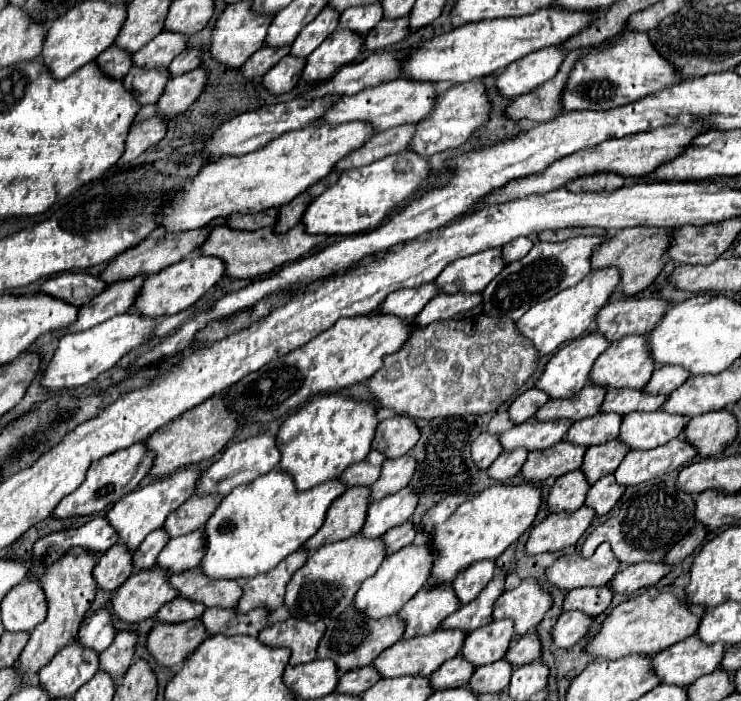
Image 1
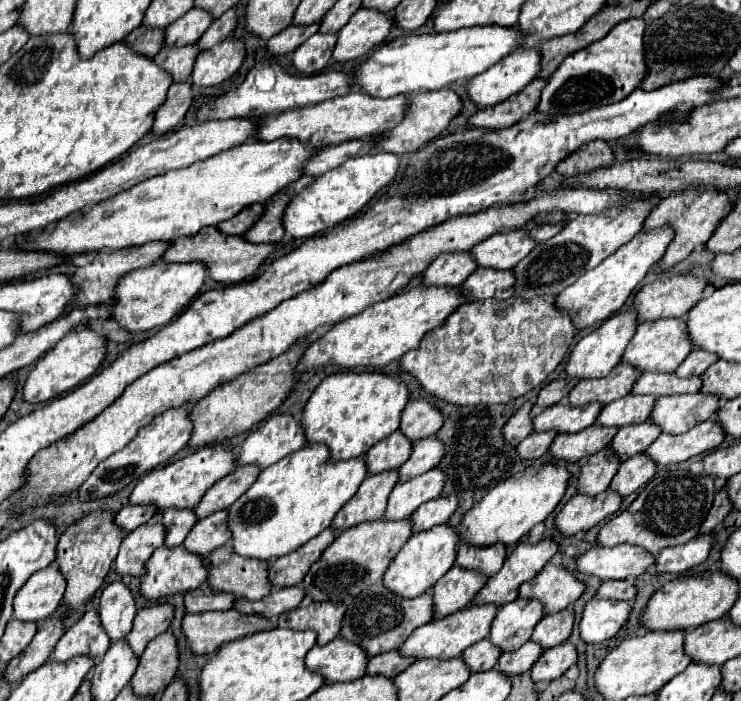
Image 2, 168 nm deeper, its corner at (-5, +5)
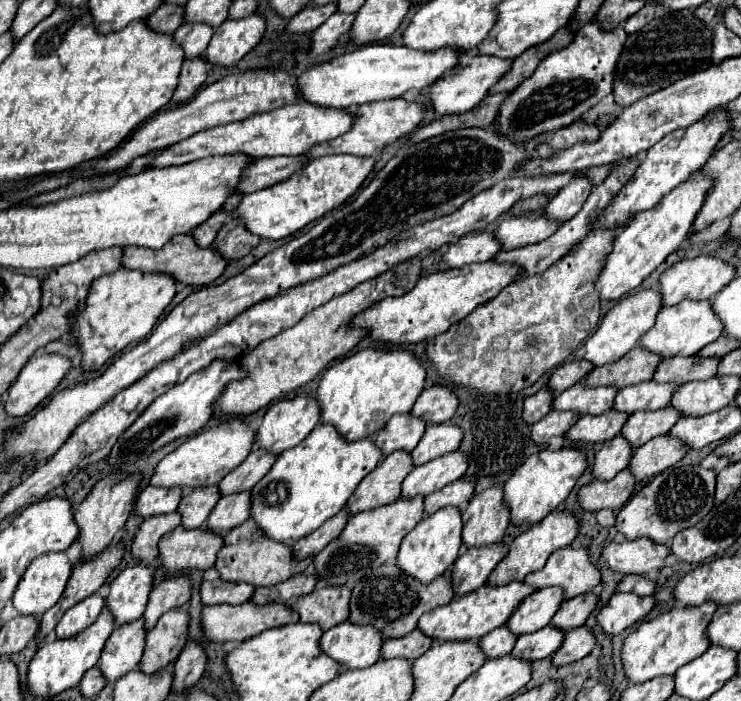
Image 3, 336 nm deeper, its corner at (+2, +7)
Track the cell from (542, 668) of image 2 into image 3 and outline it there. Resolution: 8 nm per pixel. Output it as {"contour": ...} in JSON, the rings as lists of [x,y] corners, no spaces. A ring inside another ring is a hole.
{"contour":[[[586,627],[572,629],[566,633],[560,649],[550,657],[550,661],[554,667],[568,665],[568,663],[574,663],[574,661],[580,661],[582,657],[586,657],[592,649],[594,649],[592,633]]]}

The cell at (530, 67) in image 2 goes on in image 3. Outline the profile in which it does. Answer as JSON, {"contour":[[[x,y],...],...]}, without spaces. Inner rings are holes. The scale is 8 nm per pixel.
{"contour":[[[462,55],[458,67],[448,71],[436,85],[430,87],[430,99],[434,103],[434,109],[438,115],[448,115],[448,113],[464,113],[476,107],[488,91],[508,73],[512,67],[514,59],[502,59],[502,57],[490,57],[490,55]]]}

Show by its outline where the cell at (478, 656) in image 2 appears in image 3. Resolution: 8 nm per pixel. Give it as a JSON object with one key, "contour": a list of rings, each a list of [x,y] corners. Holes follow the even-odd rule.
{"contour":[[[504,625],[502,627],[496,627],[494,631],[490,631],[488,635],[484,635],[478,645],[482,649],[482,653],[488,657],[488,659],[496,659],[496,657],[504,657],[512,651],[514,647],[514,641],[516,641],[516,635],[512,635]]]}

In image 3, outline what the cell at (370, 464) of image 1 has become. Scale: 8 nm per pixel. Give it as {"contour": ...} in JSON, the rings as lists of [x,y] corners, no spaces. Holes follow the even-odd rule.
{"contour":[[[394,415],[384,429],[380,429],[374,437],[376,447],[382,451],[382,455],[390,455],[392,451],[412,451],[420,437],[424,435],[424,421],[412,415]]]}

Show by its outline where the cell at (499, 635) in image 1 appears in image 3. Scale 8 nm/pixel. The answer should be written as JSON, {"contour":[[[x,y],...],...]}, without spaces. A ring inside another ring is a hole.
{"contour":[[[560,587],[538,589],[514,609],[514,613],[506,621],[506,627],[516,637],[524,633],[534,633],[550,623],[560,603],[562,603]]]}

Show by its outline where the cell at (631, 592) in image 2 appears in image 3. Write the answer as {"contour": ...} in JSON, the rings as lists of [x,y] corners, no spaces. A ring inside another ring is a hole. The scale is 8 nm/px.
{"contour":[[[624,575],[624,579],[618,583],[616,591],[620,593],[636,593],[640,597],[652,595],[654,591],[654,581],[644,575]]]}

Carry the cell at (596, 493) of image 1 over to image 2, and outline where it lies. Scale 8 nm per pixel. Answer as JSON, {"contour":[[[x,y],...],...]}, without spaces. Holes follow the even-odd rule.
{"contour":[[[647,453],[633,455],[621,463],[621,467],[619,467],[619,471],[613,477],[609,487],[619,491],[625,497],[625,495],[637,491],[641,485],[645,485],[657,473],[657,469],[659,467],[655,465],[655,461],[651,461],[647,457]]]}

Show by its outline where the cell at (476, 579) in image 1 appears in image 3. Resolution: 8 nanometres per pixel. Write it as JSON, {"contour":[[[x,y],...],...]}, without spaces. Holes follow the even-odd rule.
{"contour":[[[492,487],[484,495],[470,499],[462,511],[462,541],[466,547],[490,547],[500,543],[508,527],[508,511],[502,503],[502,487]]]}

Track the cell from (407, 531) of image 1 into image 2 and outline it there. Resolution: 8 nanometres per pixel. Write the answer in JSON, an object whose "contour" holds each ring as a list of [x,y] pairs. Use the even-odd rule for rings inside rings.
{"contour":[[[437,497],[437,499],[423,503],[411,515],[413,517],[413,533],[419,533],[419,531],[425,531],[429,527],[449,521],[449,517],[455,513],[457,505],[459,505],[459,499],[455,499],[455,497]]]}

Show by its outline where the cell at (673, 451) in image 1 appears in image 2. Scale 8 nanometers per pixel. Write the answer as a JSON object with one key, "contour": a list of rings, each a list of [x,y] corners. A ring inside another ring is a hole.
{"contour":[[[711,417],[709,421],[703,421],[689,429],[683,435],[671,435],[661,433],[659,439],[647,449],[647,455],[657,465],[669,465],[669,463],[681,463],[695,455],[713,451],[725,441],[723,427],[719,427],[717,417]]]}

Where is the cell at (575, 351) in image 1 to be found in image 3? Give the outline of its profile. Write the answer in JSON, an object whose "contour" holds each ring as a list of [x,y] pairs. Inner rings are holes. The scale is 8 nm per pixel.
{"contour":[[[646,289],[646,291],[638,291],[634,295],[628,295],[624,299],[620,299],[600,321],[598,329],[594,331],[594,335],[590,335],[584,341],[584,359],[590,361],[594,367],[602,367],[608,363],[616,363],[622,355],[626,355],[630,349],[636,347],[636,341],[640,339],[640,335],[644,331],[648,331],[648,327],[652,327],[656,313],[660,311],[660,293],[654,289]]]}

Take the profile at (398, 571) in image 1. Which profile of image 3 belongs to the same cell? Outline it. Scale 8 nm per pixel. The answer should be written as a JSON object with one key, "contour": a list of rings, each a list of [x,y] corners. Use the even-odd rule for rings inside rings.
{"contour":[[[442,507],[440,511],[436,511],[434,515],[422,519],[404,539],[396,557],[396,565],[398,569],[420,581],[420,583],[430,583],[432,579],[440,577],[442,573],[448,571],[448,567],[452,567],[452,563],[458,557],[458,549],[462,545],[460,539],[460,531],[462,531],[462,519],[460,519],[460,509],[456,507]]]}

